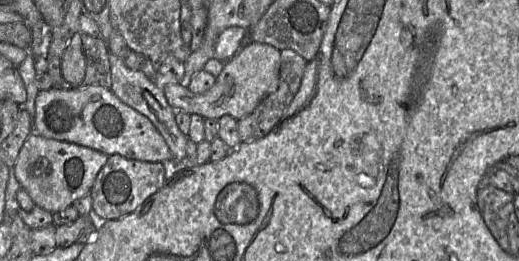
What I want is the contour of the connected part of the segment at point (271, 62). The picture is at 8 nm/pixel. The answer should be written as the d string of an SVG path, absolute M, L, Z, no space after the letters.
M256 41L244 46L233 58L225 62L214 86L203 94L195 94L177 82L165 81L163 91L169 105L176 111L197 114L204 119L218 120L230 115L237 121L252 113L270 94L274 93L280 79L281 51Z

